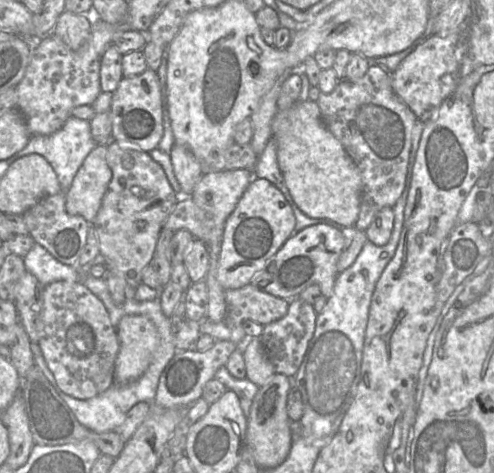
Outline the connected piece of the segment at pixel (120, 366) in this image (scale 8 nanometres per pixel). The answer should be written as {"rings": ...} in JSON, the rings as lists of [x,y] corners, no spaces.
{"rings":[[[125,315],[116,327],[120,349],[115,361],[114,385],[125,386],[149,367],[159,344],[159,333],[142,315]]]}

